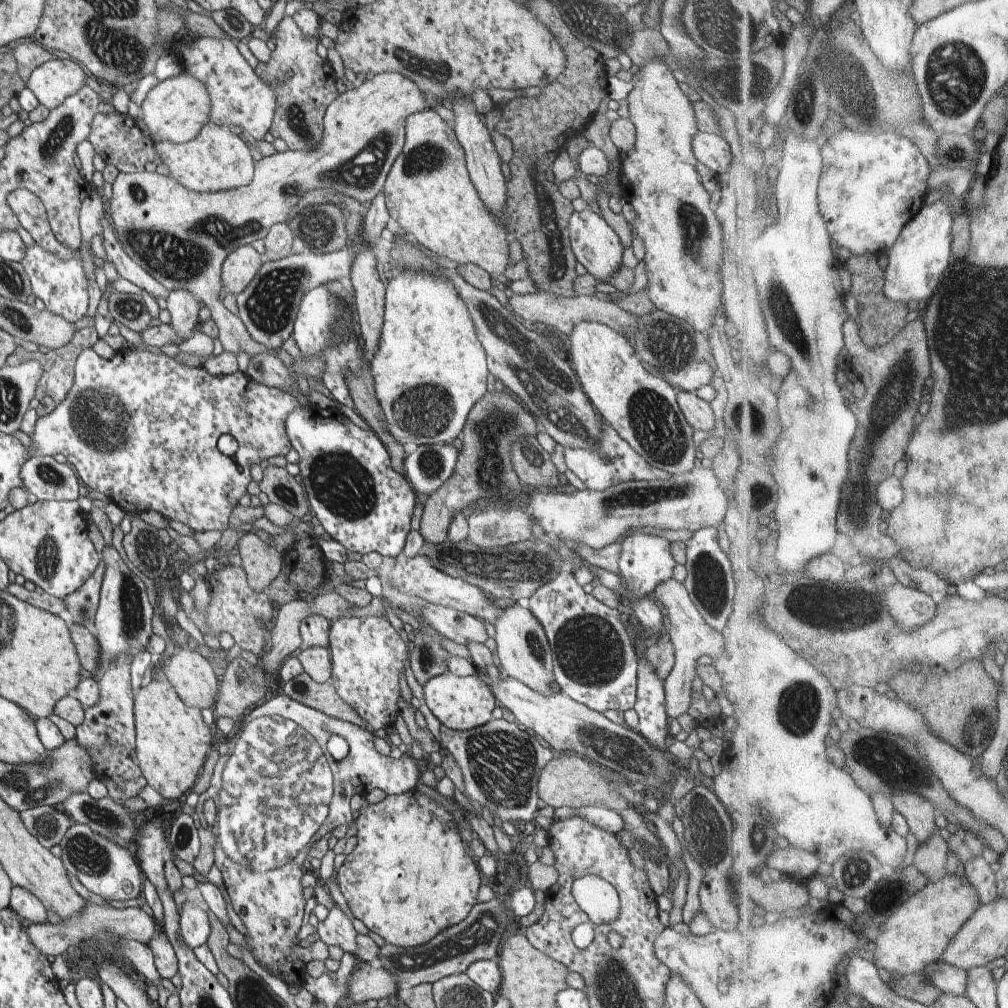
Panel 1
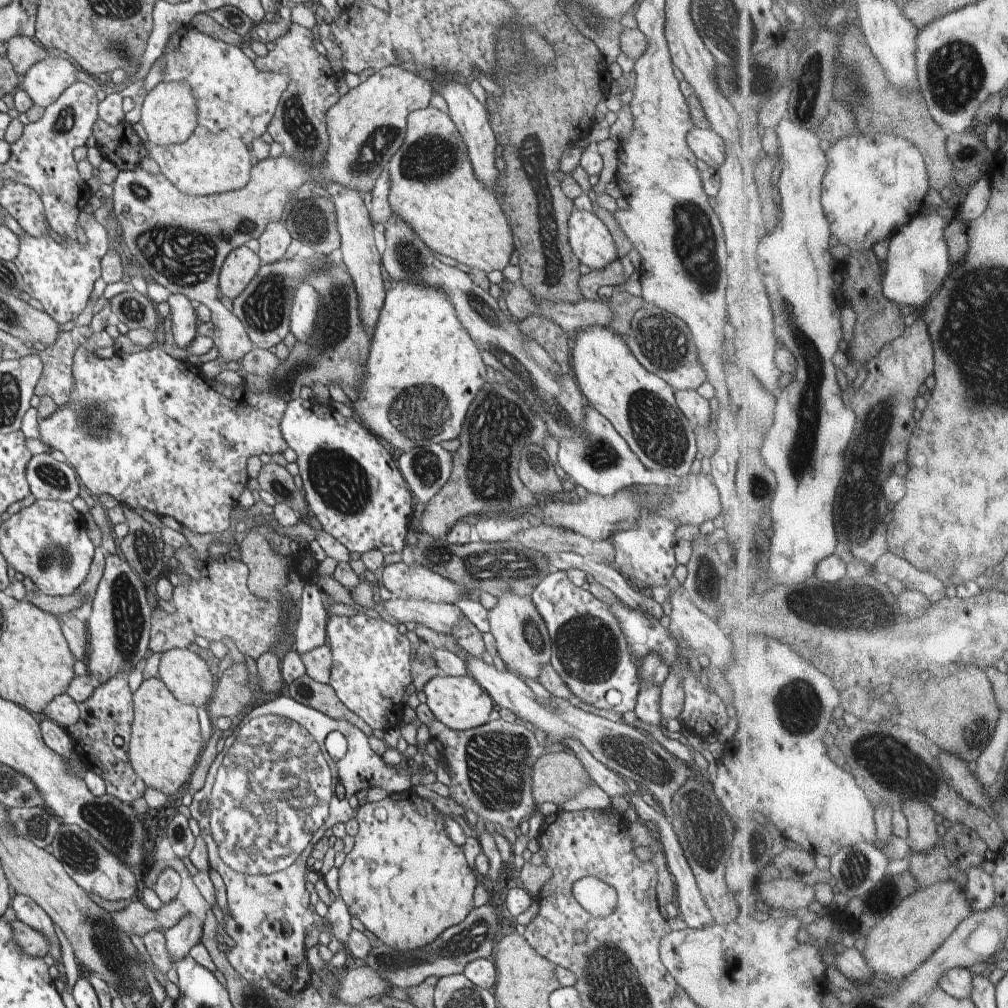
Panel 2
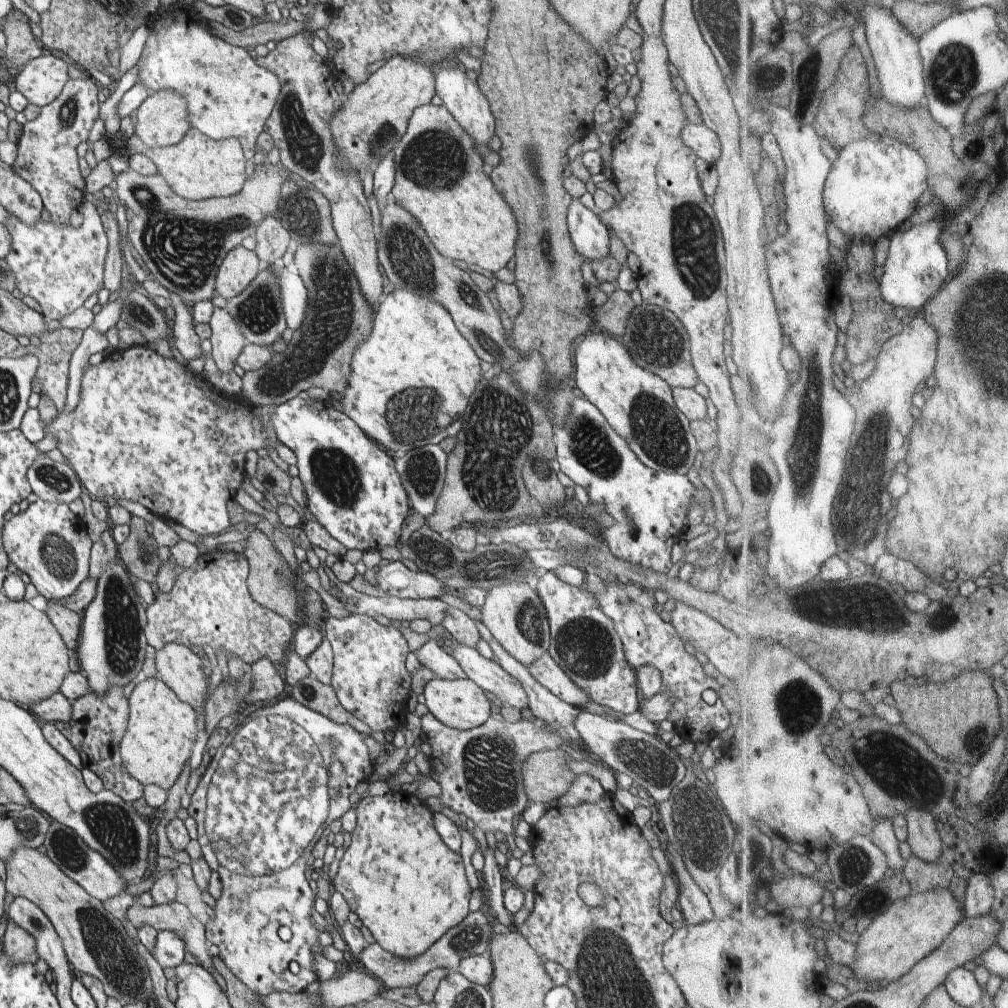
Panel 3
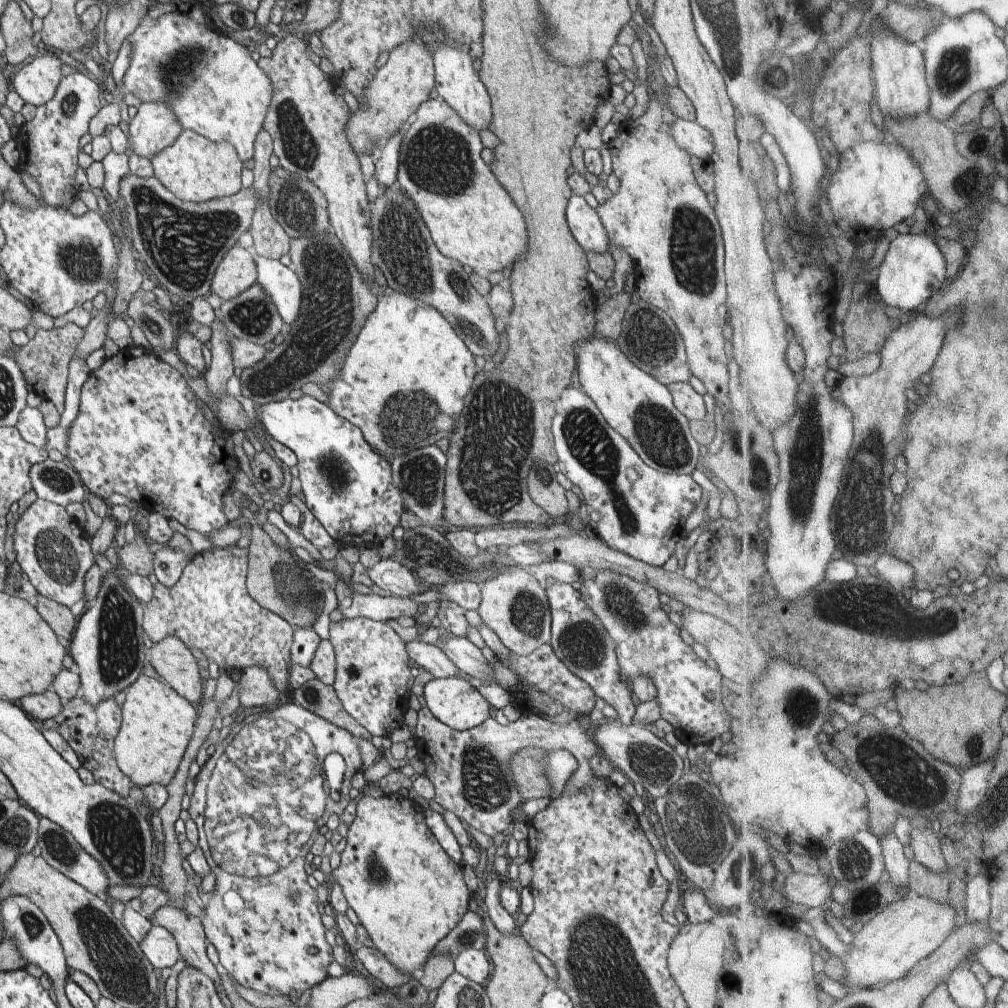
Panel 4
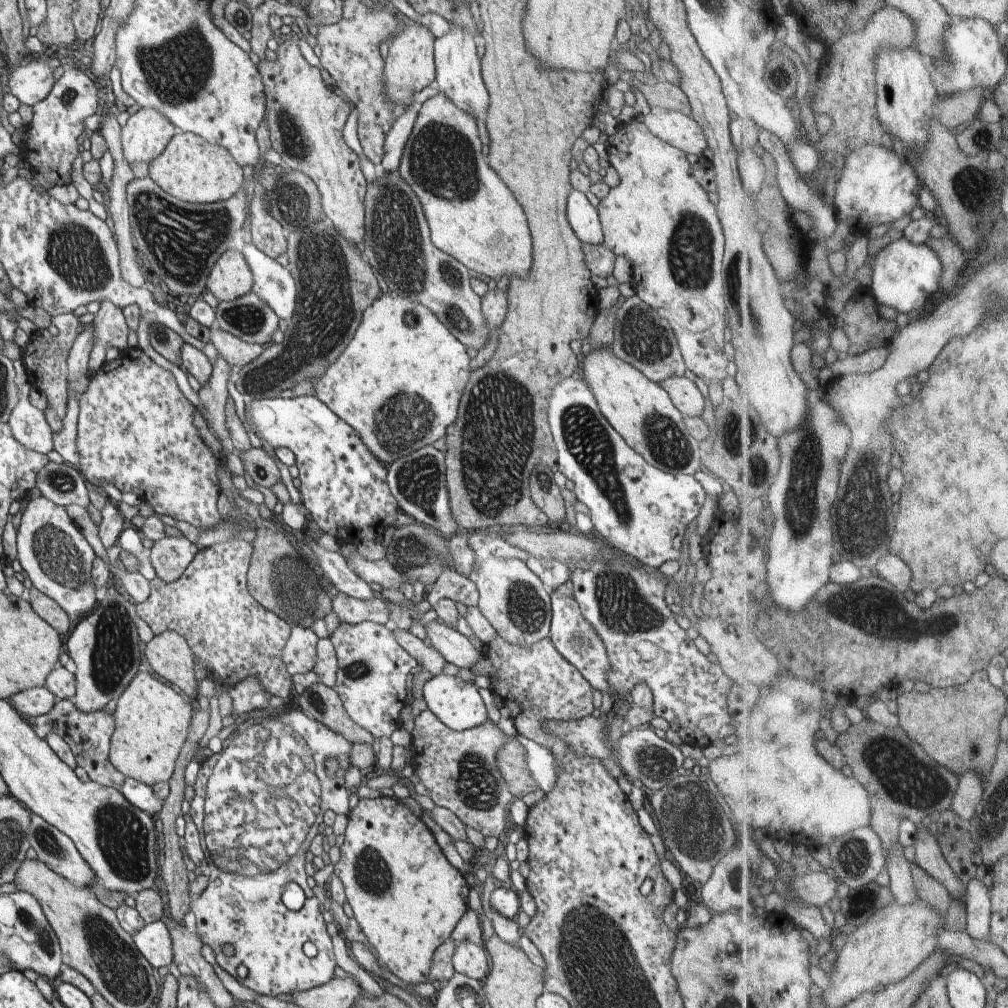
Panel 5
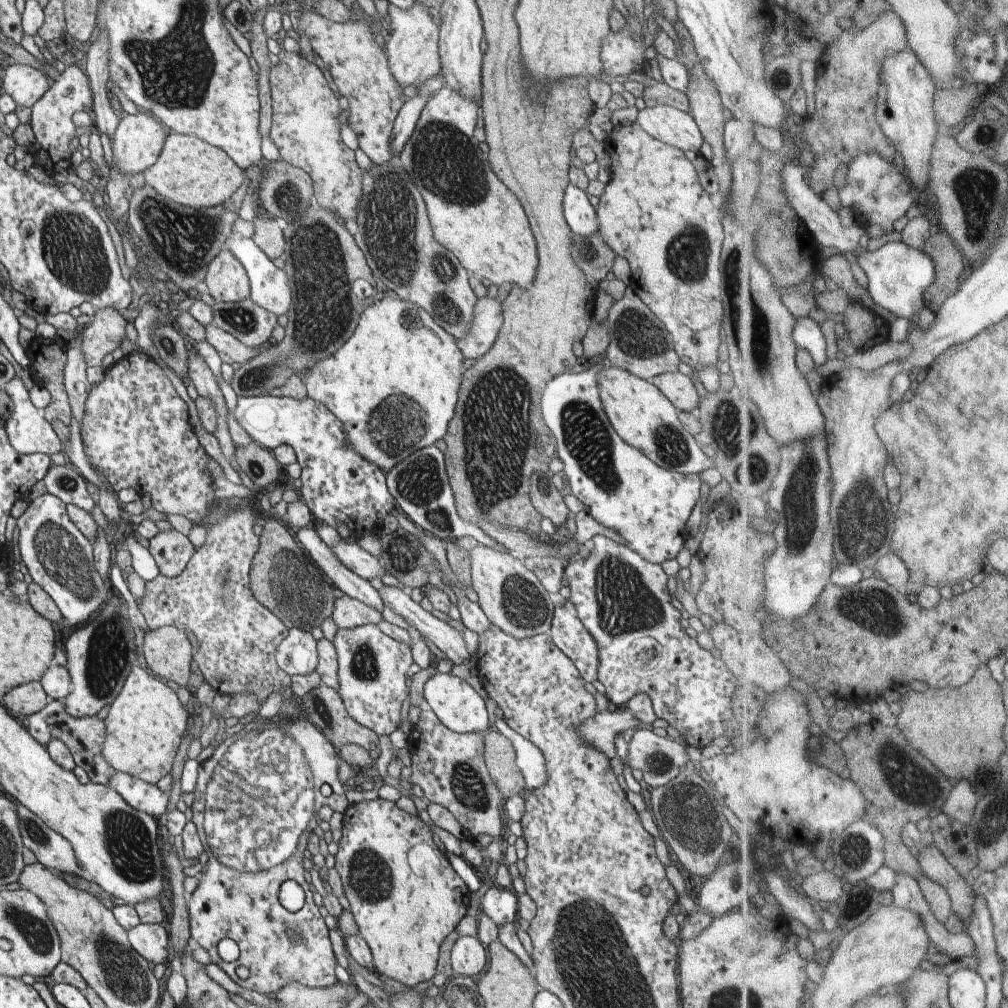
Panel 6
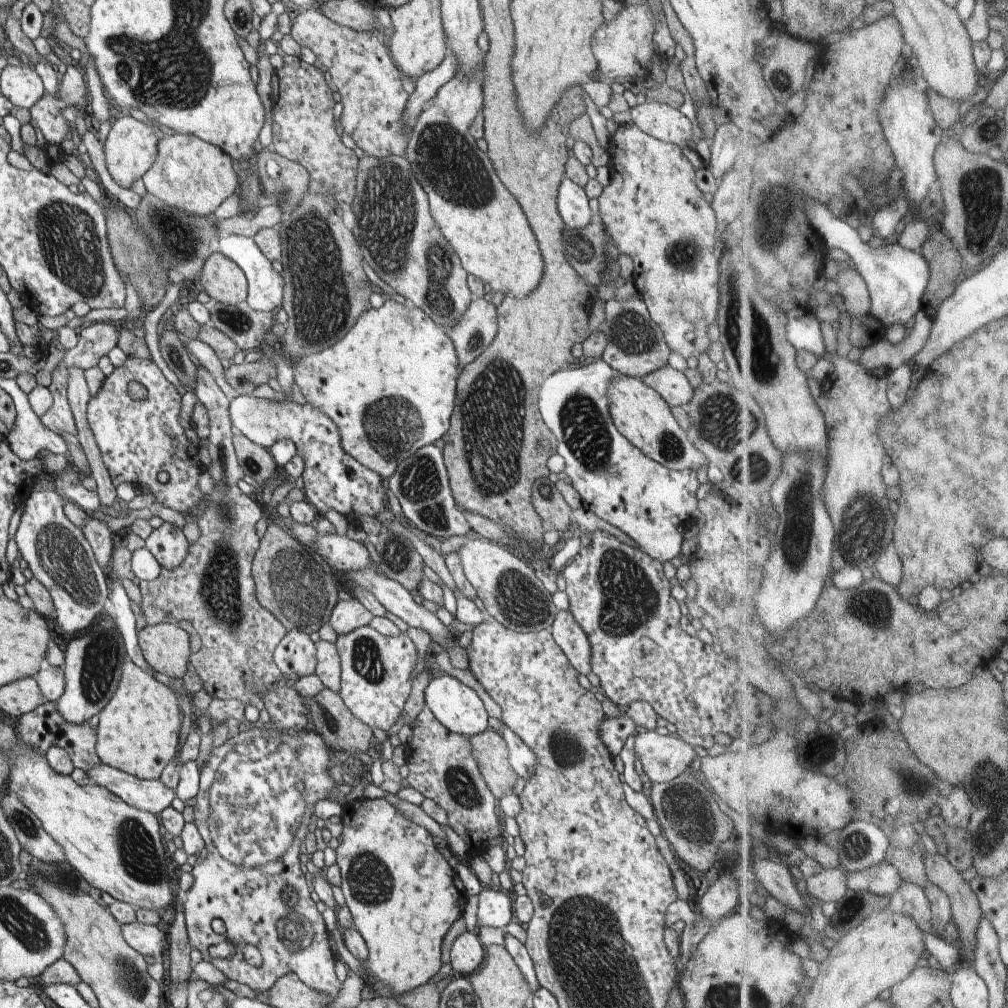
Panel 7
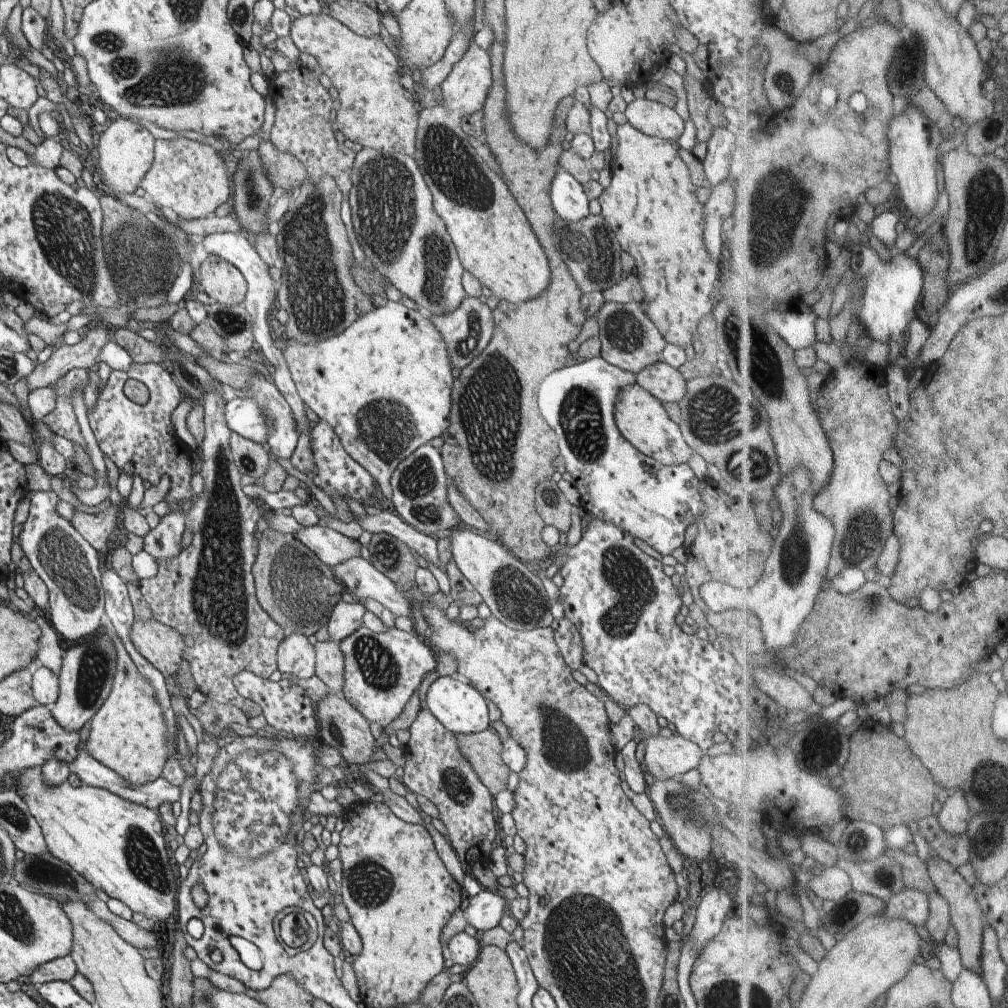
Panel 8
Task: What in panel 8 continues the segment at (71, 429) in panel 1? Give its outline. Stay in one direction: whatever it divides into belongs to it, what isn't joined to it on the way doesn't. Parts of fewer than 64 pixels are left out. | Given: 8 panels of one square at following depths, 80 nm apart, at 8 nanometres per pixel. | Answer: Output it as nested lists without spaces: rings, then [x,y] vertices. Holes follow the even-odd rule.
[[[132,363],[128,370],[112,371],[105,388],[99,392],[94,407],[87,414],[99,447],[102,449],[103,454],[106,454],[106,458],[112,460],[112,464],[118,468],[120,473],[140,476],[144,482],[150,482],[153,488],[158,486],[158,482],[163,474],[170,476],[171,485],[169,491],[166,493],[165,501],[174,508],[178,508],[180,502],[186,502],[186,500],[190,500],[195,495],[192,487],[190,487],[190,479],[194,475],[193,466],[191,465],[193,462],[192,452],[194,451],[188,445],[183,444],[182,440],[176,435],[176,431],[174,431],[176,442],[166,442],[166,438],[170,438],[170,428],[174,426],[170,416],[172,416],[172,412],[176,410],[176,407],[183,399],[183,392],[175,383],[172,374],[170,374],[164,364]],[[130,378],[138,379],[138,382],[143,382],[146,388],[148,388],[150,398],[146,404],[138,405],[124,395],[124,384]]]

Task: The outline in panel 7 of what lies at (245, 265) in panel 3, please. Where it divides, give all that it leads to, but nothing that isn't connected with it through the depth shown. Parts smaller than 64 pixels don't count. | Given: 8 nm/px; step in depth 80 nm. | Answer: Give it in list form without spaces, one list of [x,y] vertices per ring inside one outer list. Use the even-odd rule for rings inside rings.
[[[220,251],[212,252],[205,260],[199,282],[213,302],[230,306],[247,300],[244,271]]]

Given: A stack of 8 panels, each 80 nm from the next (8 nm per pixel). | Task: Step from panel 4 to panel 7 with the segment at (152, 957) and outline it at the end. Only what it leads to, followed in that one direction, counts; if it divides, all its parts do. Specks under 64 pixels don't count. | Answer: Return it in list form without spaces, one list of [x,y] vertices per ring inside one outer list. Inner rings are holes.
[[[136,920],[132,924],[121,925],[121,929],[126,942],[144,956],[153,956],[157,960],[168,946],[167,933],[156,925],[147,925]]]

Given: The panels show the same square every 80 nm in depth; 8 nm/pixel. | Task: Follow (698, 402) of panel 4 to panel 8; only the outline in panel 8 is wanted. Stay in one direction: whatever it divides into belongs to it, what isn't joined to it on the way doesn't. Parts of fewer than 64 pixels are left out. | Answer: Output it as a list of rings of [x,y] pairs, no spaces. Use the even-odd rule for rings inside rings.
[[[660,361],[635,375],[635,382],[660,402],[679,402],[687,391],[687,380],[678,369]]]

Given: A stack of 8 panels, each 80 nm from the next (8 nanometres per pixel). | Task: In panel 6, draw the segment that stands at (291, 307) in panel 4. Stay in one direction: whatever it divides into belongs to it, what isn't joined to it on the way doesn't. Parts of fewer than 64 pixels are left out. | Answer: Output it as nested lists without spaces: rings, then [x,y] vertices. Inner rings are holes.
[[[248,237],[228,244],[234,256],[244,265],[251,284],[249,298],[277,317],[287,314],[292,304],[292,289],[288,275],[266,256]]]

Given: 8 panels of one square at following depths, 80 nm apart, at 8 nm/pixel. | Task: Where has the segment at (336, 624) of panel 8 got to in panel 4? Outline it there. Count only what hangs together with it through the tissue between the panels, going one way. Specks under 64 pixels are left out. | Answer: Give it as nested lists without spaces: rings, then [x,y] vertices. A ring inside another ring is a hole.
[[[336,582],[337,608],[344,618],[356,617],[369,618],[378,622],[385,622],[400,616],[412,616],[416,618],[427,610],[427,606],[414,601],[410,597],[380,596],[373,594],[361,594],[352,591],[348,585]]]

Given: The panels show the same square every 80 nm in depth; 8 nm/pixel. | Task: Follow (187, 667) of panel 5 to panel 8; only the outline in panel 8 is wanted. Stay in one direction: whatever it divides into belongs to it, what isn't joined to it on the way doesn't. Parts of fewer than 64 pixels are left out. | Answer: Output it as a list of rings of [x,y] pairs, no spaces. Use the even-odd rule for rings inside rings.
[[[152,619],[137,620],[131,639],[138,652],[166,676],[176,676],[182,664],[186,643],[176,628]]]

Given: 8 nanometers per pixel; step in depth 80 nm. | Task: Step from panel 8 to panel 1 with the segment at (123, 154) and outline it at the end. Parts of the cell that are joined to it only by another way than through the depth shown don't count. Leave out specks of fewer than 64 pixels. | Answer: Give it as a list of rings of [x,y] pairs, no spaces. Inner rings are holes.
[[[181,72],[177,76],[160,81],[147,92],[141,104],[141,119],[144,120],[152,140],[185,143],[198,136],[202,127],[210,121],[211,98],[194,75]]]

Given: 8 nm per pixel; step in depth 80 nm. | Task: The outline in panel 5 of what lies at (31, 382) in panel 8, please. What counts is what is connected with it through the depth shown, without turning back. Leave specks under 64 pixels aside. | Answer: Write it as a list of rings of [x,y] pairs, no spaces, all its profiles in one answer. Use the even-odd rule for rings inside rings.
[[[112,301],[101,302],[101,307],[92,322],[95,332],[94,348],[89,356],[89,368],[97,371],[105,363],[105,352],[110,346],[120,351],[128,347],[126,319],[119,306]]]

